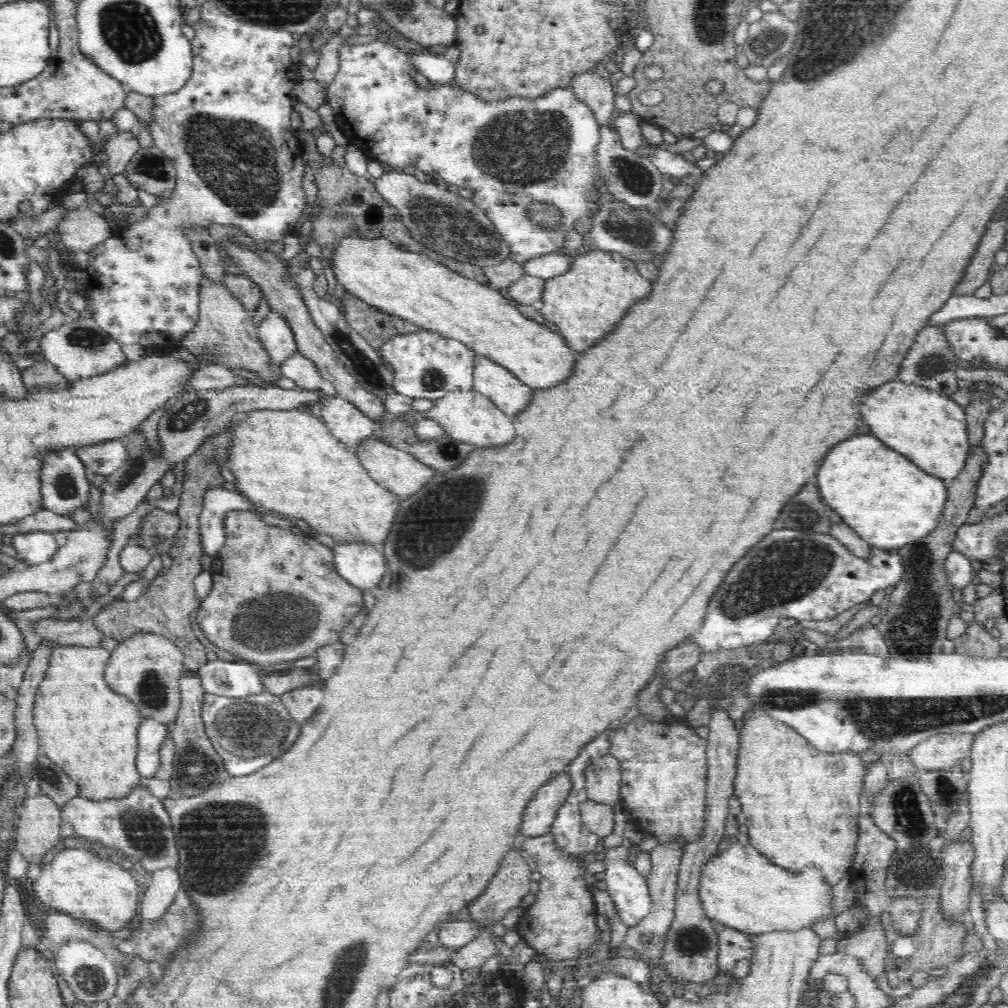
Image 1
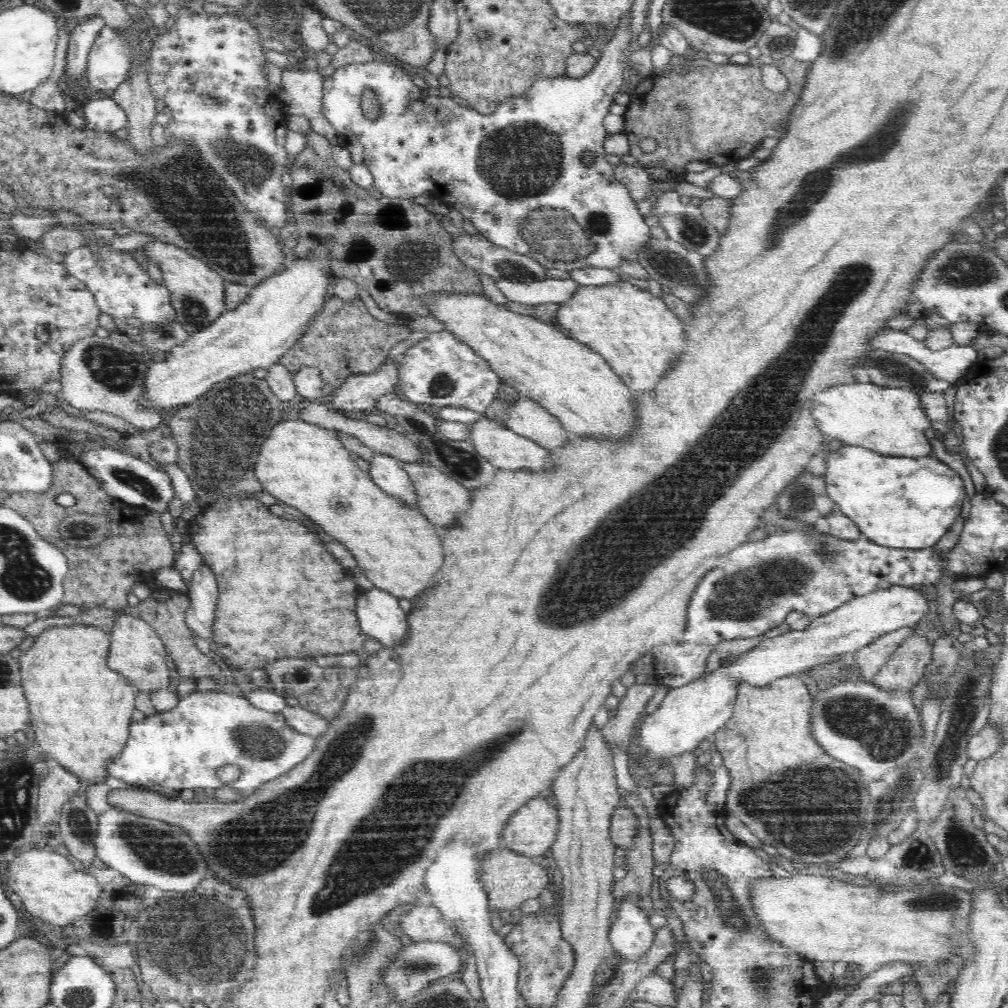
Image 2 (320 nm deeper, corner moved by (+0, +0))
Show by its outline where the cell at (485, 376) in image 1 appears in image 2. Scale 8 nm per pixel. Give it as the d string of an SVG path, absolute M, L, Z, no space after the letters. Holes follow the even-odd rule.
M496 396L483 414L502 421L514 433L537 442L547 450L558 448L558 444L568 444L568 434L558 418L528 397Z

